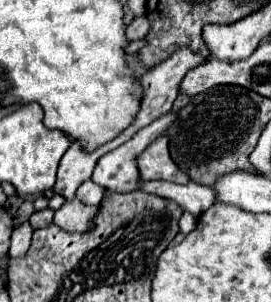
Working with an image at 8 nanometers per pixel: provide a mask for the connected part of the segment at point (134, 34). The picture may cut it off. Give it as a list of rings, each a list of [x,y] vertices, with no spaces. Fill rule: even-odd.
[[[139,16],[139,18],[135,18],[135,20],[127,26],[125,36],[127,36],[127,40],[139,40],[139,38],[143,38],[147,32],[149,32],[149,20],[147,20],[145,16]]]

